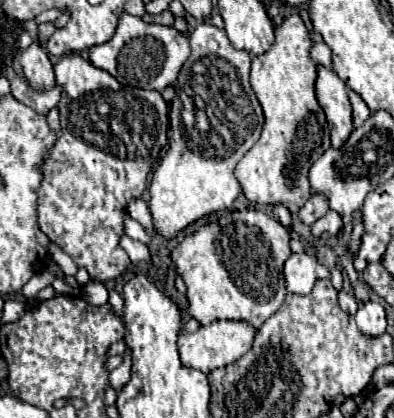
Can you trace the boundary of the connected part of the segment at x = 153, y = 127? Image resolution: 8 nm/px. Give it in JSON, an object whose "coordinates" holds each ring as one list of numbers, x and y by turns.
{"coordinates":[[80,54,62,56,62,60,54,66,54,72,56,72,56,82,64,88,62,100,58,104,62,130,60,130,60,136,58,136,58,140,54,142,54,146,50,150,50,156,40,164,42,184,38,188,38,224,40,224,40,230,50,238,50,242,58,244,78,266,84,266,88,270,92,280,108,282,108,280,114,280,116,276,120,276,130,266,130,258,128,258,128,254,120,246,120,236,124,234,124,216,128,214,126,208,128,208,130,200,132,198,140,198,144,194,144,190,148,186,148,174,154,168,154,164,160,160,162,150,166,148,166,142,168,142,166,132,168,132,168,126,170,126,170,122,168,122,168,104,162,98,162,94,156,92,156,90,142,90,142,88,128,88,128,86,124,88,114,76,110,76,106,70,96,68,90,60,86,60]]}

